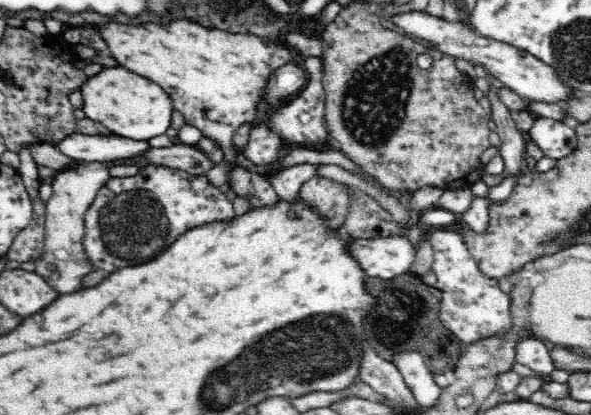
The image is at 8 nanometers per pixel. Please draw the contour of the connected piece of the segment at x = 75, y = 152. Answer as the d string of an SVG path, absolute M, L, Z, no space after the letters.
M75 132L55 145L55 150L75 161L109 161L119 157L131 157L147 149L145 141L131 141L123 137L101 137L101 135L83 135Z

